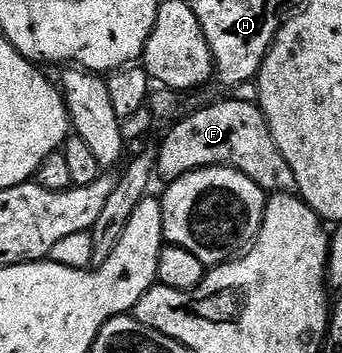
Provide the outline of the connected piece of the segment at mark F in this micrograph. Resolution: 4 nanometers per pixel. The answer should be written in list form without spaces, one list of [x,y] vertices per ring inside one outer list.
[[[233,99],[216,101],[205,109],[194,110],[189,117],[181,116],[171,128],[160,149],[155,150],[155,176],[159,180],[161,177],[161,182],[177,181],[182,175],[202,167],[229,165],[254,179],[265,194],[291,193],[296,189],[294,171],[290,171],[290,163],[286,163],[282,151],[278,151],[278,143],[274,143],[274,135],[259,104]]]

